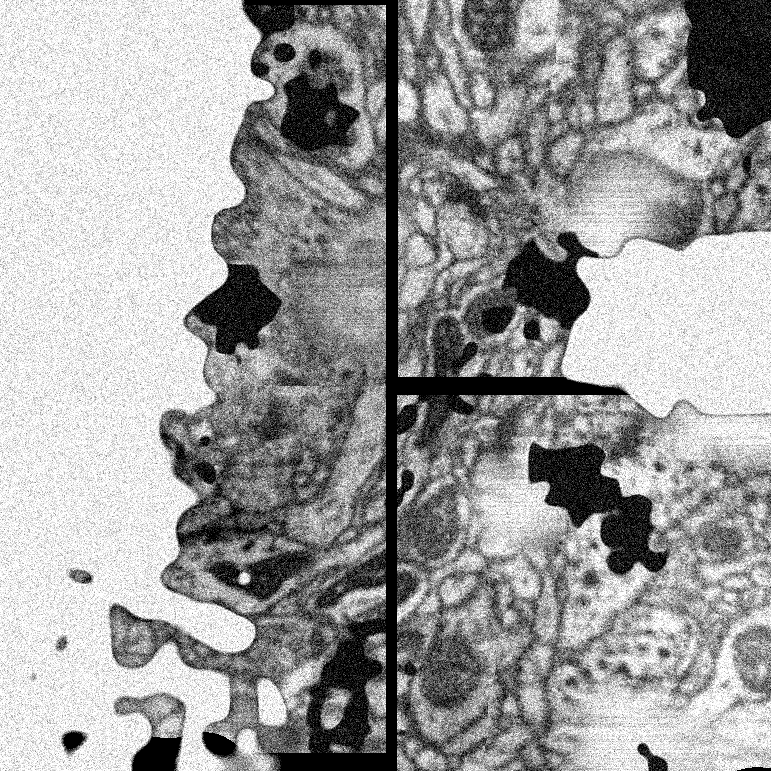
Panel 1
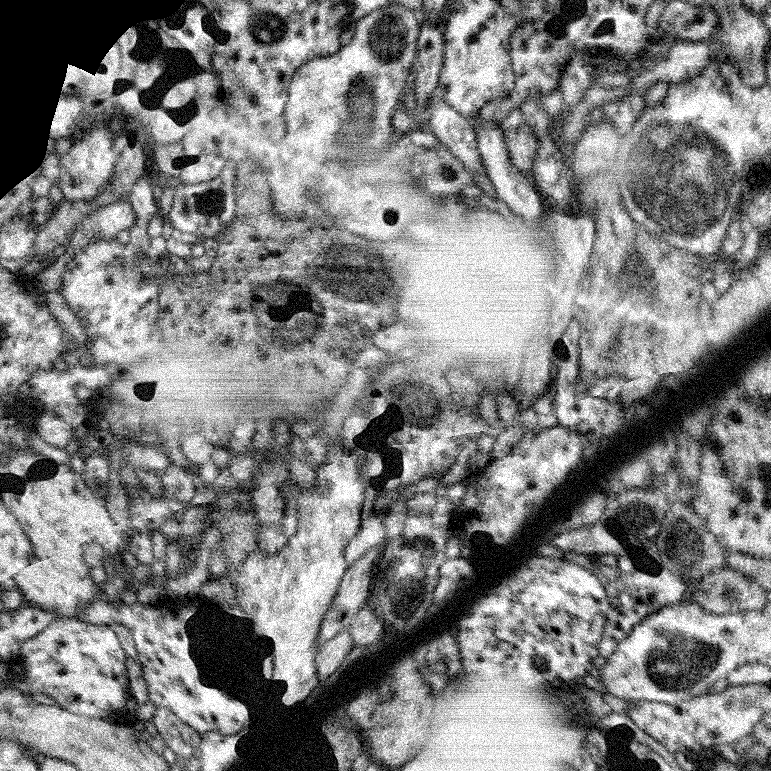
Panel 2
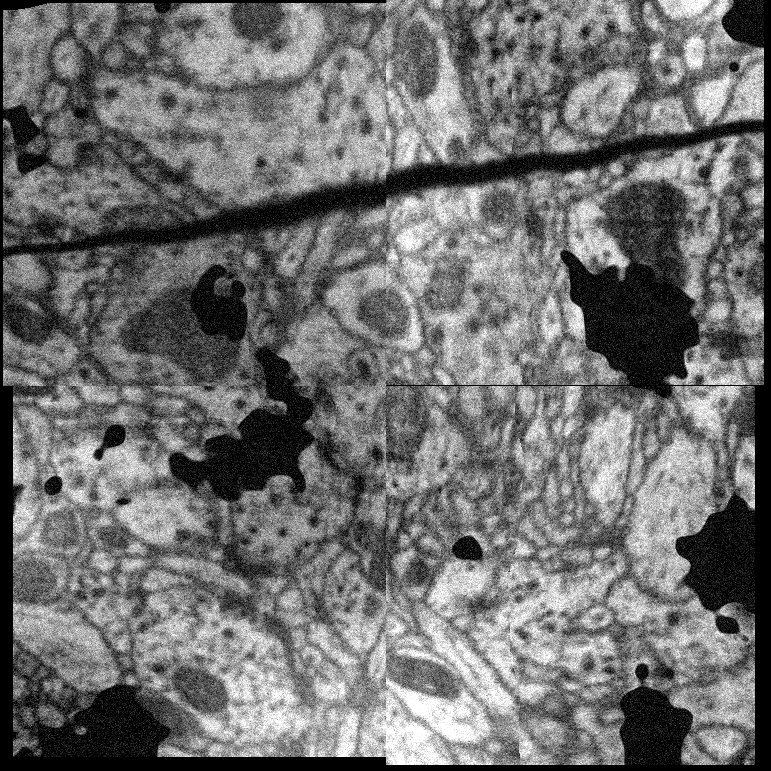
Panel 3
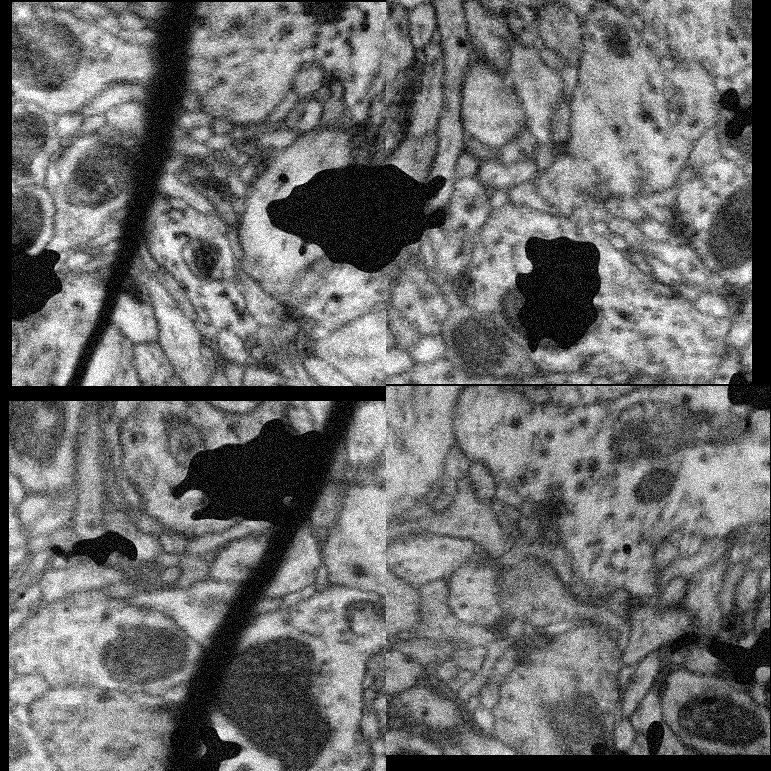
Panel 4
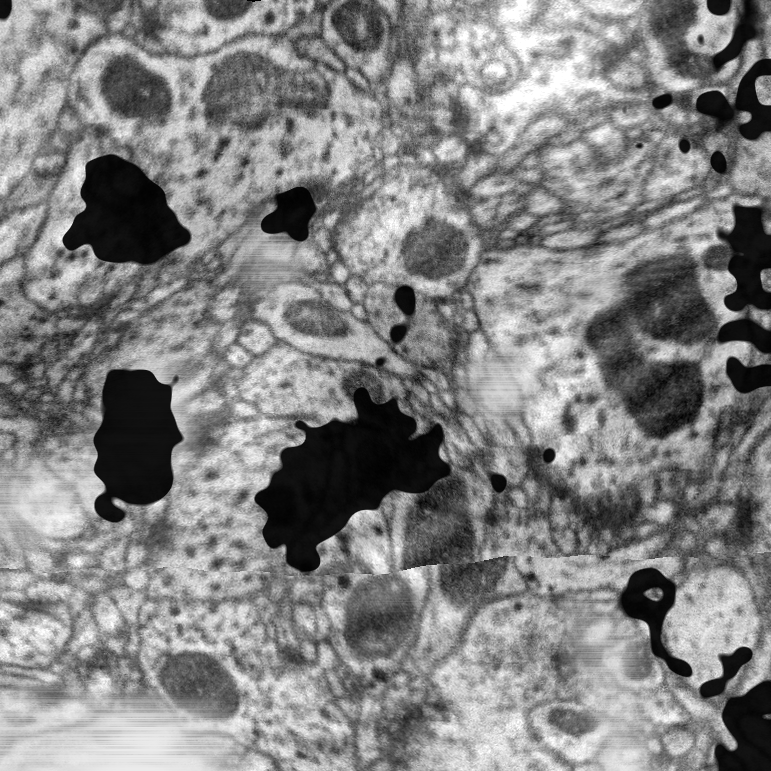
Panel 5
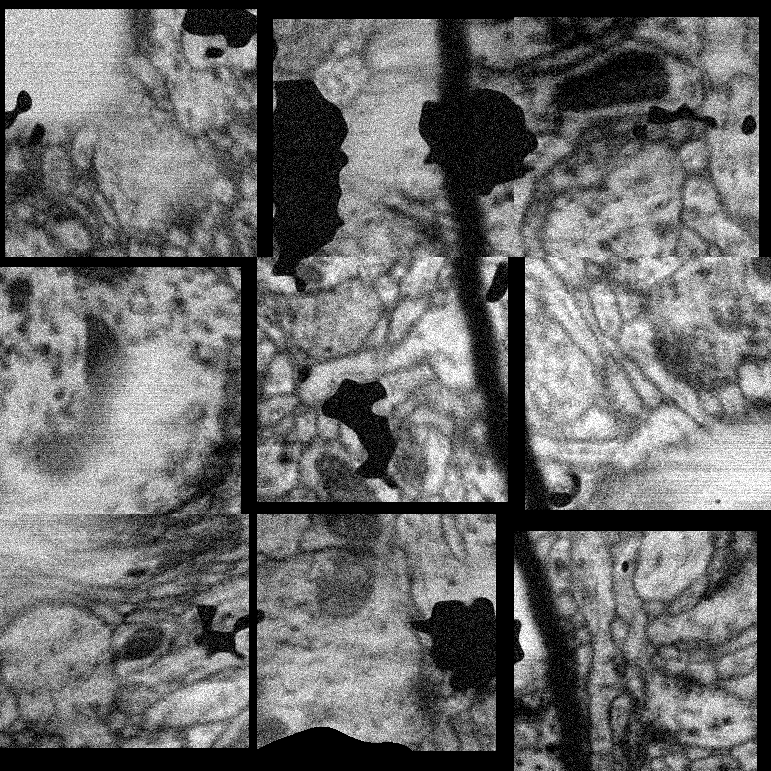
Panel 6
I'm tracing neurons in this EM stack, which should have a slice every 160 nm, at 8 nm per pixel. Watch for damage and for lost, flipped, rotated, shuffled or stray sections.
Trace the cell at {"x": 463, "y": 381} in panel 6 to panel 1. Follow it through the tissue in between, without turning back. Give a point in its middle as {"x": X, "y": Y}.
{"x": 419, "y": 250}

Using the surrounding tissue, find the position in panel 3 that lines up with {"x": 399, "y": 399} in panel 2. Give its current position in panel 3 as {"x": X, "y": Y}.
{"x": 406, "y": 412}

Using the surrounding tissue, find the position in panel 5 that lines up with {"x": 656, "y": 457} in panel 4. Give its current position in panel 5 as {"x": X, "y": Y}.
{"x": 249, "y": 105}

